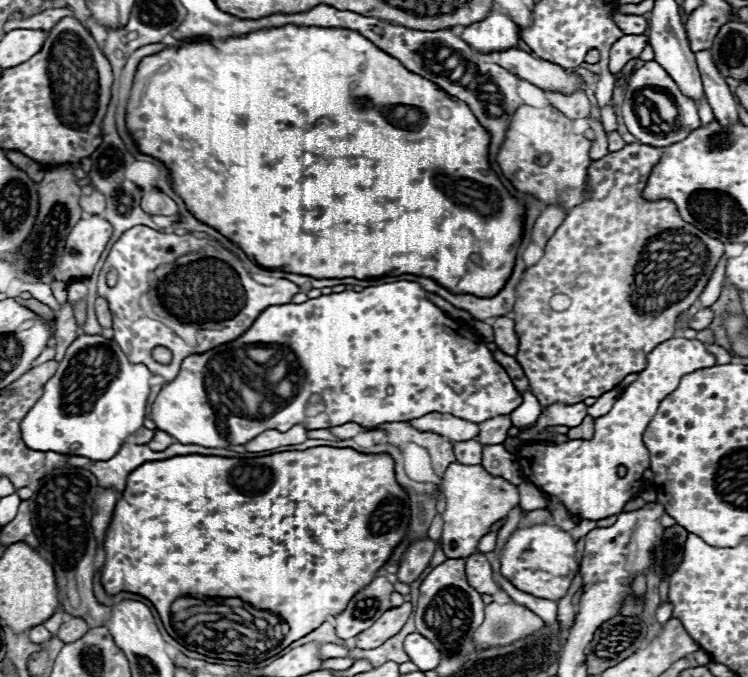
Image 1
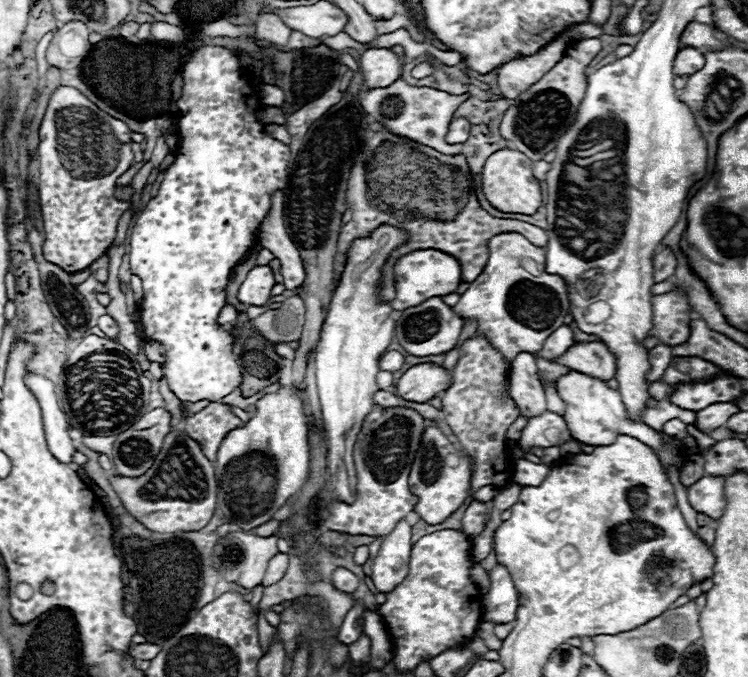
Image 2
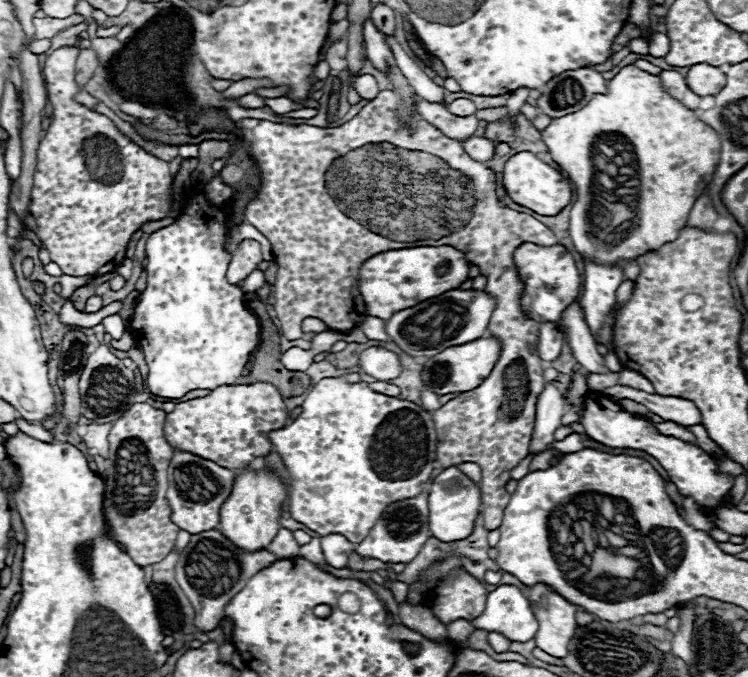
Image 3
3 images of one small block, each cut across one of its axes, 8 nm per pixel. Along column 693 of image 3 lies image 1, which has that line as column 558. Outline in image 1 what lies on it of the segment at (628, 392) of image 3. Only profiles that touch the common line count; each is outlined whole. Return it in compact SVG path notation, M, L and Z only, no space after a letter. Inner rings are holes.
M552 404L548 406L542 416L538 418L538 422L530 428L525 428L520 433L520 438L523 441L536 441L539 440L538 432L548 428L548 426L568 426L574 428L578 426L586 416L586 404Z

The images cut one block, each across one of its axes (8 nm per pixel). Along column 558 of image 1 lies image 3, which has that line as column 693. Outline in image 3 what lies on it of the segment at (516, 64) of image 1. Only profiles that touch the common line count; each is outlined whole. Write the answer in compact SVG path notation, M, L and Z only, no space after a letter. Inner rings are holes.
M694 64L690 66L690 72L686 74L686 82L694 94L714 96L716 92L720 92L720 88L724 88L726 74L720 72L718 66Z

